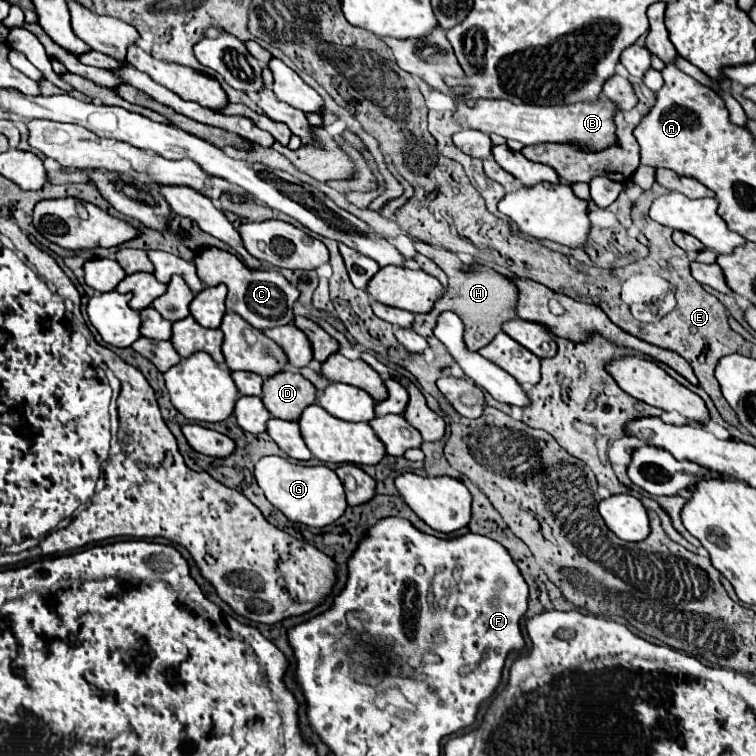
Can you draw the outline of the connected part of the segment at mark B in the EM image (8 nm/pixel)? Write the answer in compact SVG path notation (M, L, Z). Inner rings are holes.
M459 97L455 101L453 119L457 123L465 123L469 129L475 129L487 135L497 133L505 139L521 141L523 145L573 141L573 143L579 143L583 149L605 149L607 145L615 141L613 111L615 111L615 105L605 99L593 101L593 103L573 103L573 105L553 105L553 107L515 105L503 99L475 99L473 107L469 107L467 101Z

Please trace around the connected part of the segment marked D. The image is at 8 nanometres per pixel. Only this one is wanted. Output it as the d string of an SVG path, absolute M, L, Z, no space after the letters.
M275 373L263 379L261 401L265 409L279 419L297 421L299 413L315 401L315 387L301 373Z

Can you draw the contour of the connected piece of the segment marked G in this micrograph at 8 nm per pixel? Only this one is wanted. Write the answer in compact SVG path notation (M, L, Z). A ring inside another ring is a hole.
M269 455L255 463L255 479L273 507L285 513L289 521L295 521L307 527L321 529L325 525L331 525L347 509L343 485L335 475L335 471L325 465L309 467L309 465L287 461L285 457Z

